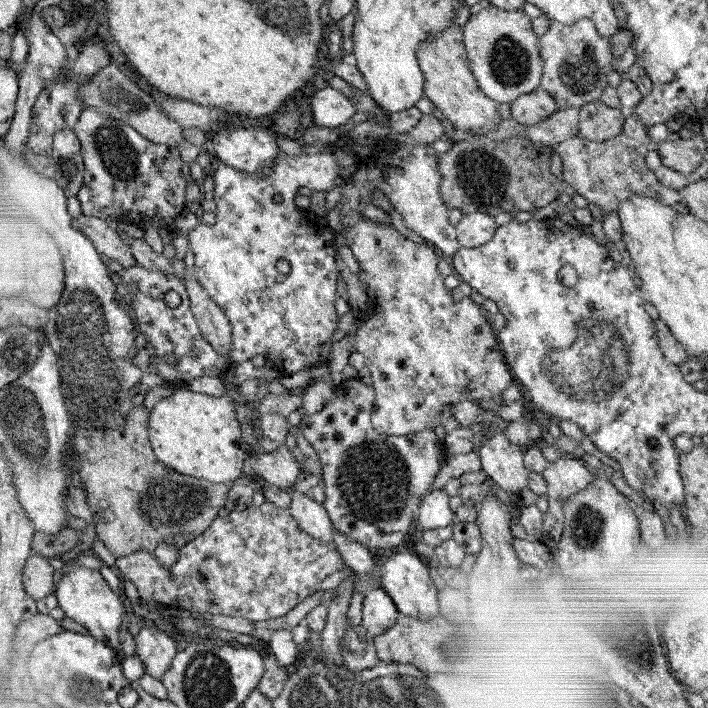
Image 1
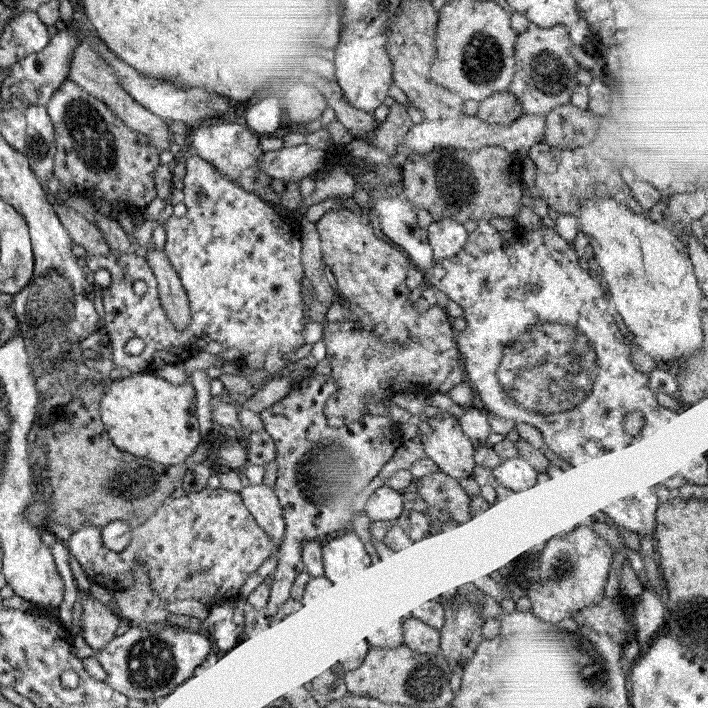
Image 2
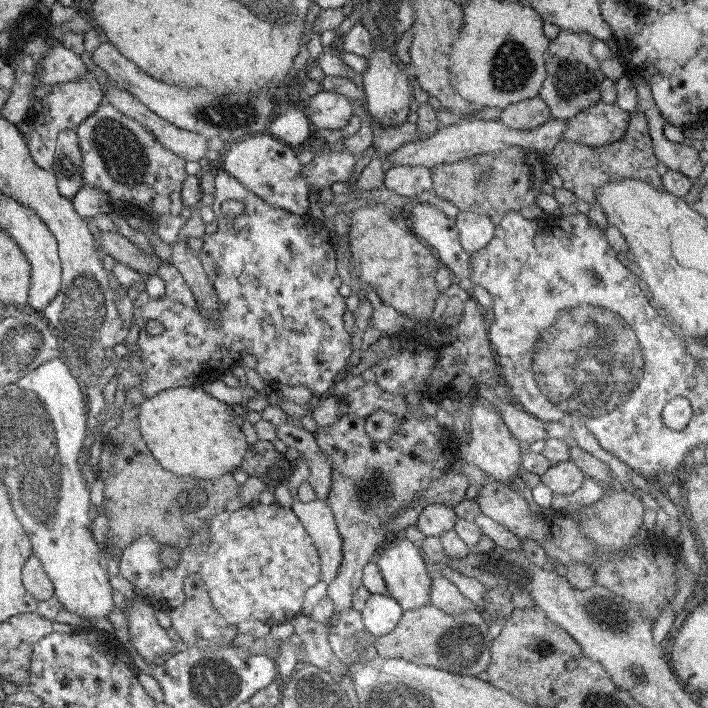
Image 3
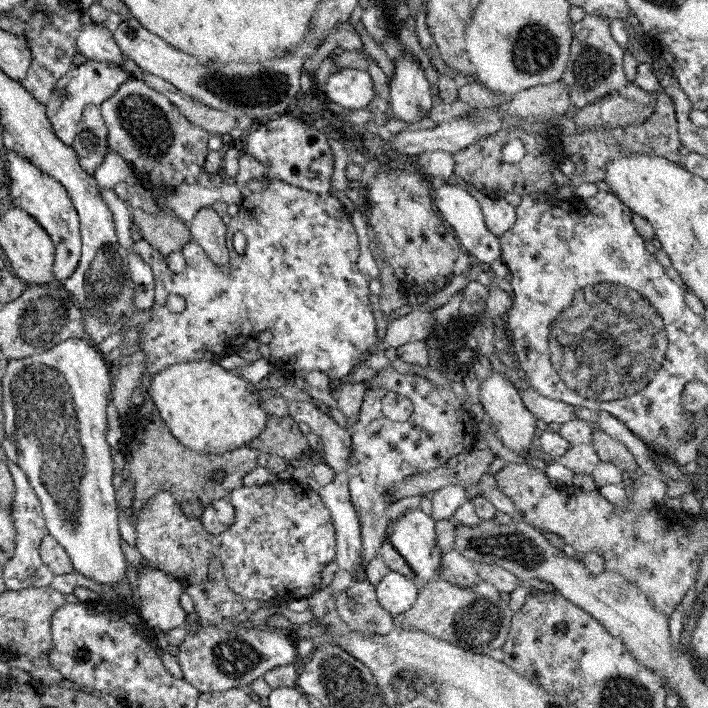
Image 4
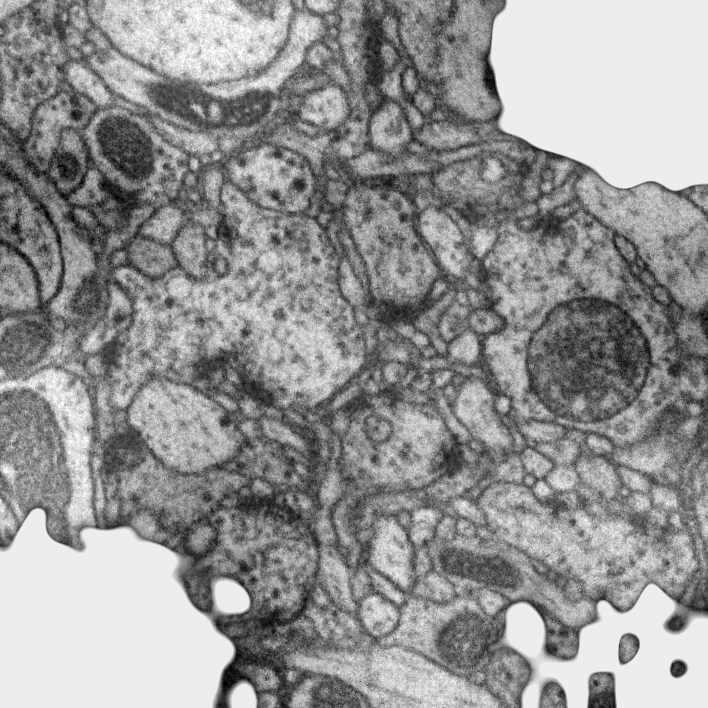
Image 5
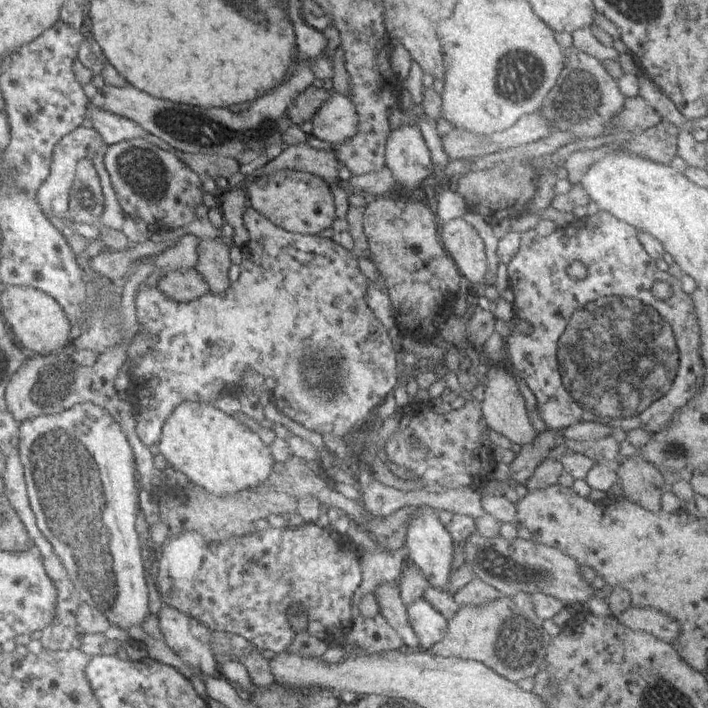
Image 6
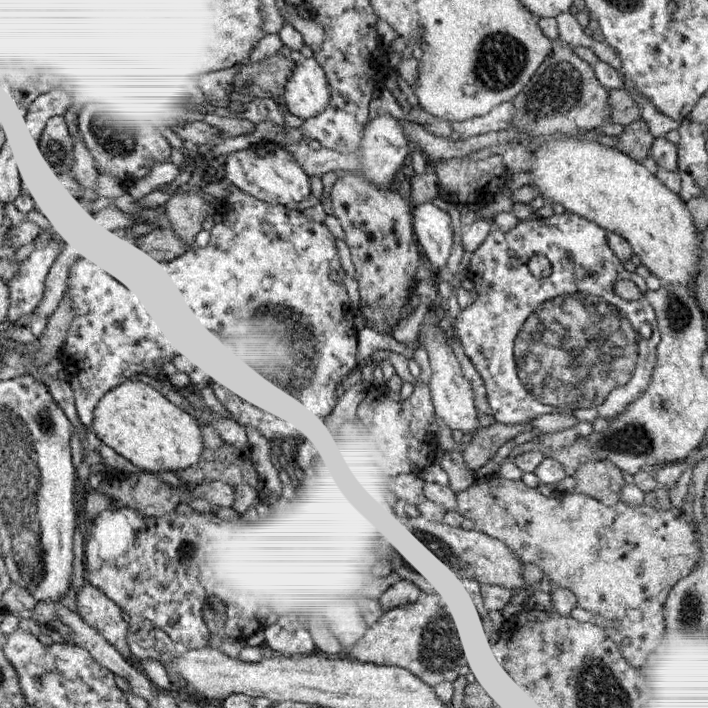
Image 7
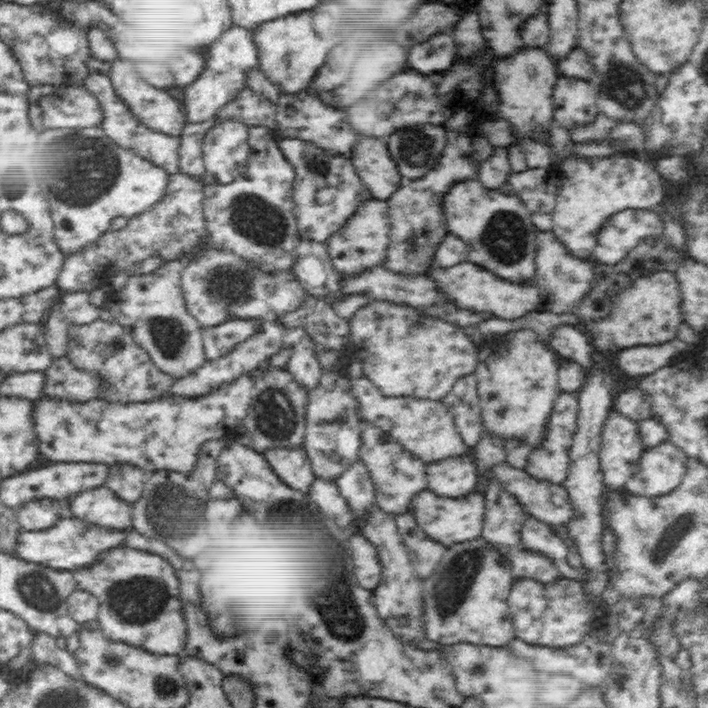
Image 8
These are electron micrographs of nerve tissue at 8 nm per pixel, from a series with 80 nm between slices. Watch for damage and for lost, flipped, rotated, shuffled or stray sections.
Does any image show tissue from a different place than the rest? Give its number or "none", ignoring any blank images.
8

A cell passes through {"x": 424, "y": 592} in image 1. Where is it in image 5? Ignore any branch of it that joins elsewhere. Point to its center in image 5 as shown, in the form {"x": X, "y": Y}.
{"x": 392, "y": 553}

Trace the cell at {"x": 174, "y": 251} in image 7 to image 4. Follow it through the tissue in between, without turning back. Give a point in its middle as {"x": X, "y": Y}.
{"x": 166, "y": 233}

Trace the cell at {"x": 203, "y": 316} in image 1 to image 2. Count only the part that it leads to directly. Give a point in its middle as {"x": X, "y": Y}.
{"x": 171, "y": 292}

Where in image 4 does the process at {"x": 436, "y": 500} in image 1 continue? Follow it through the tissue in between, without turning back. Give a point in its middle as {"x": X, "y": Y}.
{"x": 445, "y": 502}

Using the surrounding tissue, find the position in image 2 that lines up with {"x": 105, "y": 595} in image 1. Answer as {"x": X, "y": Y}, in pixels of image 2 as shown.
{"x": 53, "y": 574}

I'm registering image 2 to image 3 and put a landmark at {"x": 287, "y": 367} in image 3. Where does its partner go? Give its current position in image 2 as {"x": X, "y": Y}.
{"x": 246, "y": 354}

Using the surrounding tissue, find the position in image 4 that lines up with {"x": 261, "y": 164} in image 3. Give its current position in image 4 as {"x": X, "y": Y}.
{"x": 283, "y": 141}

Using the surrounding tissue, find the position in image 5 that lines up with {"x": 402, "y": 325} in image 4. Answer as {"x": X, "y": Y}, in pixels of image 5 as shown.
{"x": 382, "y": 347}

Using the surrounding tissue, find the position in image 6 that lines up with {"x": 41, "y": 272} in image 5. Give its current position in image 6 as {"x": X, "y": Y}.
{"x": 67, "y": 308}

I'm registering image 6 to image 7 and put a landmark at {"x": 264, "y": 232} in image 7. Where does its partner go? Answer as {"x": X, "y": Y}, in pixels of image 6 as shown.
{"x": 292, "y": 264}

